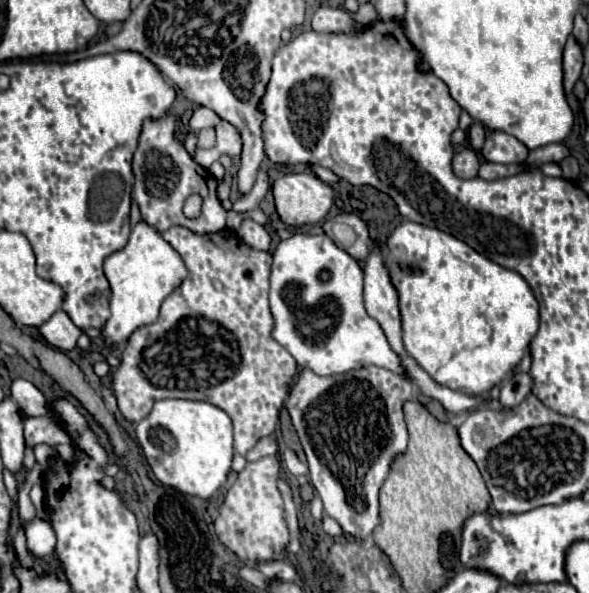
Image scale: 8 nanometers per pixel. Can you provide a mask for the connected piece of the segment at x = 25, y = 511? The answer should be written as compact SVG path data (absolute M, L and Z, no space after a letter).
M29 482L19 484L19 518L21 520L31 520L35 516L35 508L29 498L29 490L31 490Z

